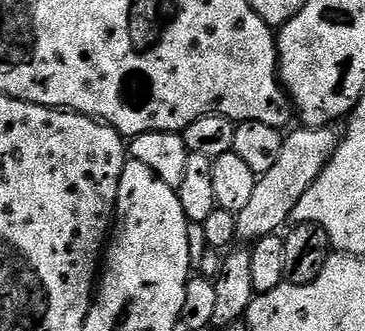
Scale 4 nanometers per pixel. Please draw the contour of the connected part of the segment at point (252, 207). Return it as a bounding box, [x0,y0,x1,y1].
[236,125,339,244]

